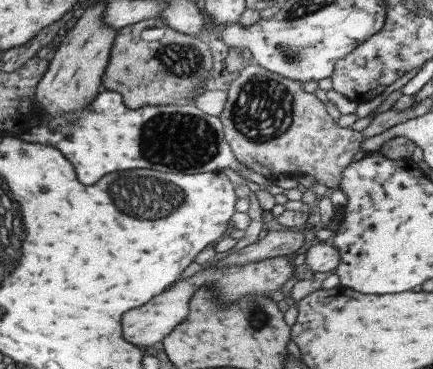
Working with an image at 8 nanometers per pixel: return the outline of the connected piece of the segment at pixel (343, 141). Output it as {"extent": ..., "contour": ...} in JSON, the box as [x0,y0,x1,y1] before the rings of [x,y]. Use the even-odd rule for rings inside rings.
{"extent":[219,63,366,188],"contour":[[[253,63],[244,66],[228,89],[219,119],[232,152],[249,171],[263,173],[266,177],[311,175],[326,188],[337,187],[341,171],[353,161],[353,155],[366,146],[360,131],[339,126],[325,110],[323,101],[314,93],[305,91],[300,81],[290,80]]]}

